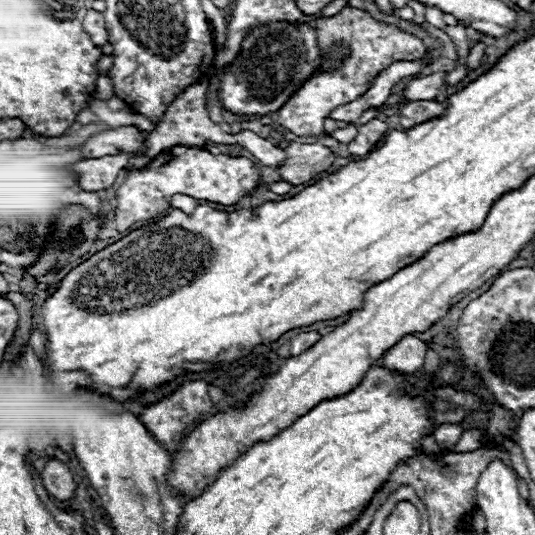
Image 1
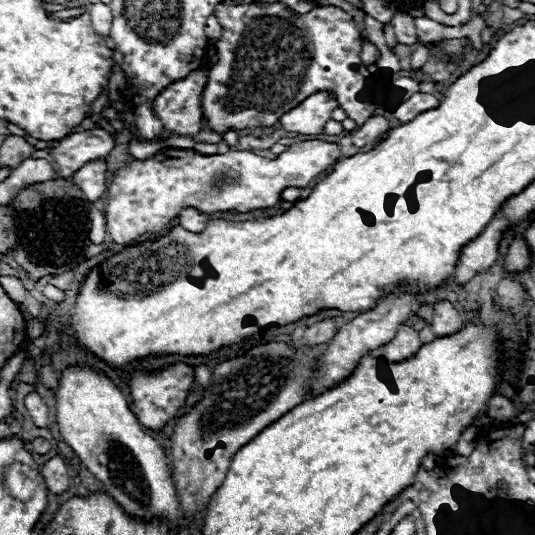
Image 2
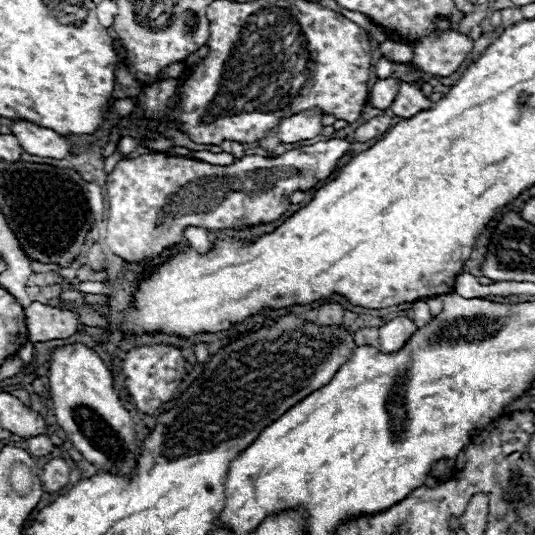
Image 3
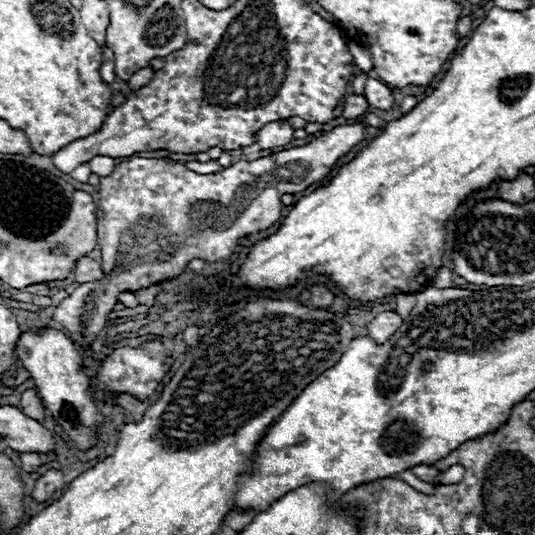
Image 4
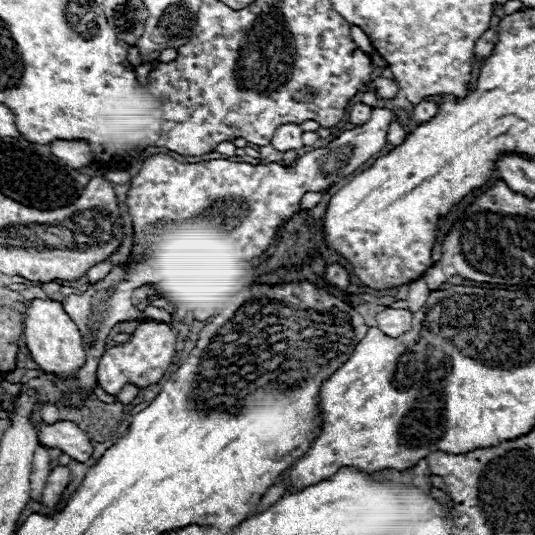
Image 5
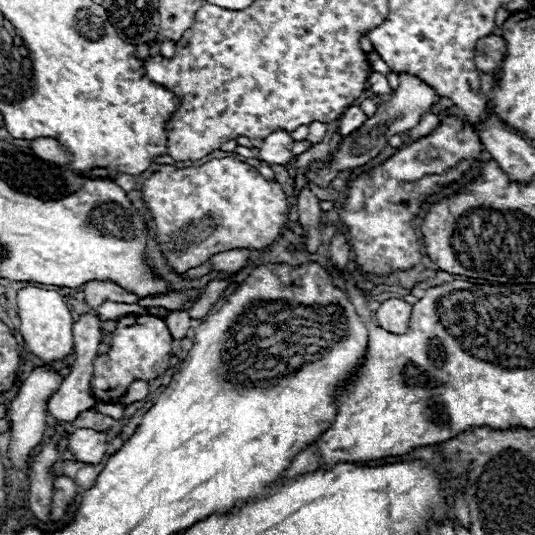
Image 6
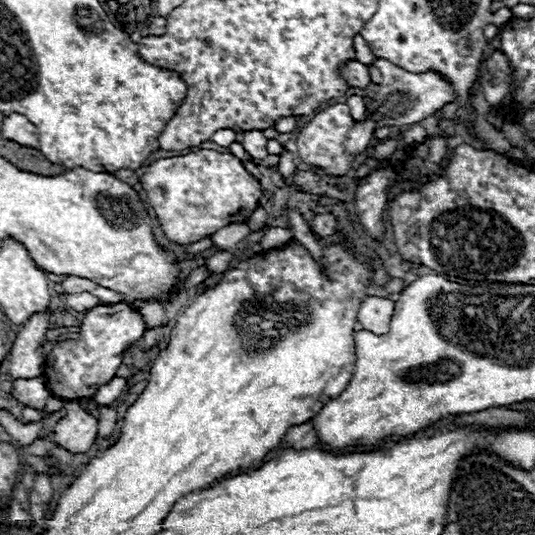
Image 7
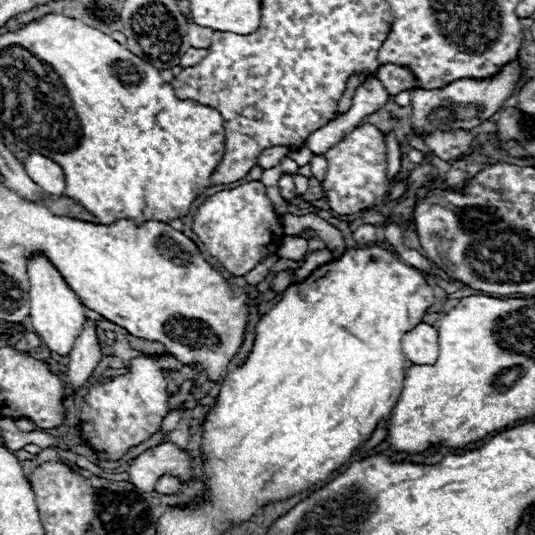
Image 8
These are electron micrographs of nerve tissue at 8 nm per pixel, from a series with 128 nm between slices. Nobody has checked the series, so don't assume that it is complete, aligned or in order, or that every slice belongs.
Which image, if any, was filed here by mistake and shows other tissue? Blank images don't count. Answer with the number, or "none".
none

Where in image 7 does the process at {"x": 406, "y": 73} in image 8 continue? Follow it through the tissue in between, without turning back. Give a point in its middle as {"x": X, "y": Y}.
{"x": 363, "y": 55}

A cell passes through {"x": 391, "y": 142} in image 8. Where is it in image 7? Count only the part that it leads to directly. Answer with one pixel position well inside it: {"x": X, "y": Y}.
{"x": 357, "y": 106}

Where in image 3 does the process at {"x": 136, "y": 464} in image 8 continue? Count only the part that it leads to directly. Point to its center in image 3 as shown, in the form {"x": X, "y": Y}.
{"x": 10, "y": 414}

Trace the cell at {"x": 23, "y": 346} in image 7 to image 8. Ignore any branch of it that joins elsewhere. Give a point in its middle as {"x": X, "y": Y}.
{"x": 84, "y": 359}

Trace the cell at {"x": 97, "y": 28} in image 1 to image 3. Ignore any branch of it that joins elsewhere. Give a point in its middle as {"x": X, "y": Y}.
{"x": 106, "y": 11}

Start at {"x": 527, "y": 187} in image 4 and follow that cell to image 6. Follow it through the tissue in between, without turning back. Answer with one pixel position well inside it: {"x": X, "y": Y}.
{"x": 522, "y": 164}

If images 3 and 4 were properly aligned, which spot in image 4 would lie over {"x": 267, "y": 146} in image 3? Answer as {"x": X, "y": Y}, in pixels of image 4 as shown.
{"x": 251, "y": 148}

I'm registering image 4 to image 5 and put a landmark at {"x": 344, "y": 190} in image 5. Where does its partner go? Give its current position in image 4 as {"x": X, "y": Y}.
{"x": 329, "y": 190}

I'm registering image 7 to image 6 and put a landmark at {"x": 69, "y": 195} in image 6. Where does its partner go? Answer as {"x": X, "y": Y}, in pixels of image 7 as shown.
{"x": 53, "y": 180}

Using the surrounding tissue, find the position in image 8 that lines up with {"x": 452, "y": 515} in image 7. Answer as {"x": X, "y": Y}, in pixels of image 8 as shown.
{"x": 509, "y": 533}

